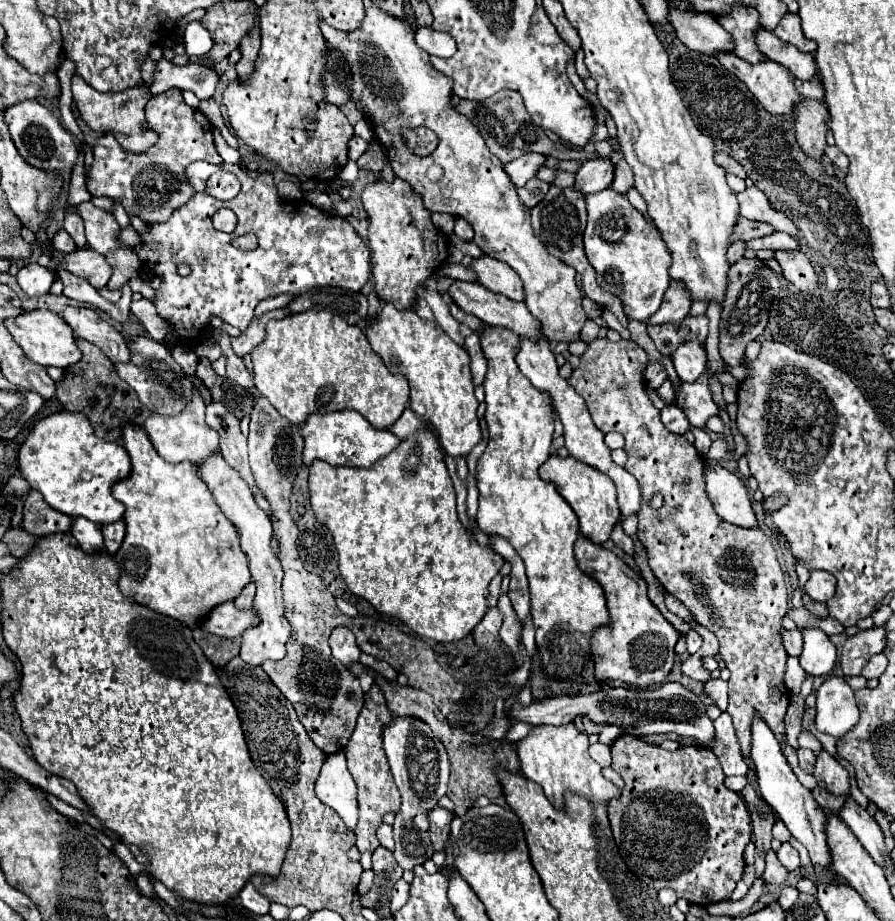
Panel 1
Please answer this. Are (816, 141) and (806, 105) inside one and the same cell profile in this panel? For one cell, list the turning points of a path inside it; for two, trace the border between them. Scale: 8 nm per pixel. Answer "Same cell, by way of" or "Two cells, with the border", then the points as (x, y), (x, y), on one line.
Same cell, by way of (815, 122)

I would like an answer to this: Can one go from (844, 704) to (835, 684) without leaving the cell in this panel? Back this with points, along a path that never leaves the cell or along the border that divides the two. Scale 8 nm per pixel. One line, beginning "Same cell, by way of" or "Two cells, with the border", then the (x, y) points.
Same cell, by way of (838, 696)

